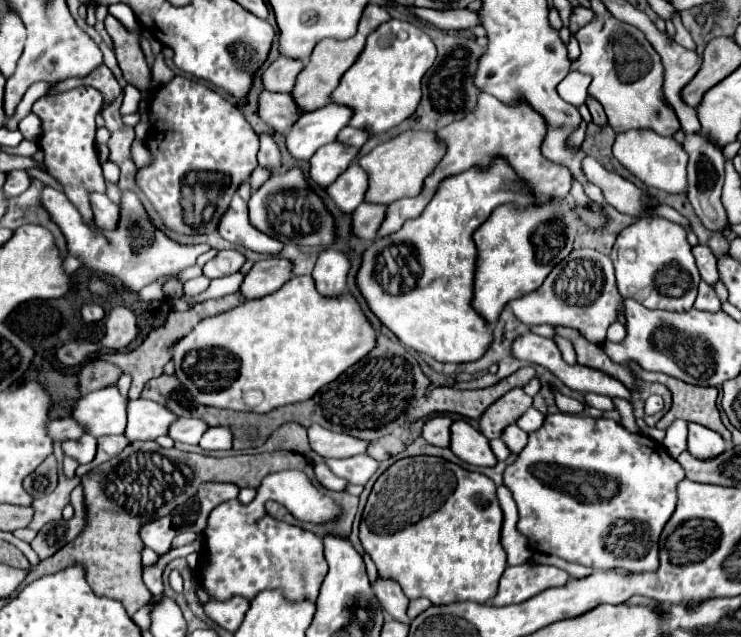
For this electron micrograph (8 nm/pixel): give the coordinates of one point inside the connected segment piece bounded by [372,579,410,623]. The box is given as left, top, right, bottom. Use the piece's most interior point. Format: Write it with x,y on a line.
390,596

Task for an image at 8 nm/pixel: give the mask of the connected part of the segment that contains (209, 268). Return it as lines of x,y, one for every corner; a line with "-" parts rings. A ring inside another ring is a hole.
220,251
212,261
204,265
204,275
210,279
232,275
240,271
244,263
246,263
246,257
240,251

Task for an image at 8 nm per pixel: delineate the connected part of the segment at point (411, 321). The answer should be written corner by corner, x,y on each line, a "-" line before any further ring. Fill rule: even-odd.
496,159
490,169
468,169
444,179
420,217
408,219
400,231
374,241
374,245
364,251
356,281
374,315
396,333
406,347
426,353
436,361
478,361
490,349
492,331
488,321
472,307
472,283
476,273
476,245
472,235
498,205
516,203
528,207
536,201
538,199
528,193
526,185
512,173
504,159
-
382,245
394,245
396,253
406,253
406,285
400,285
396,293
386,291
376,279

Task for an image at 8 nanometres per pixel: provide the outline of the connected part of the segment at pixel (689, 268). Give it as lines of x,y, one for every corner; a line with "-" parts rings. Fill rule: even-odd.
640,217
626,227
612,247
610,259
616,269
618,291
622,297
636,299
648,309
688,311
694,305
700,275
686,241
686,229
664,217

